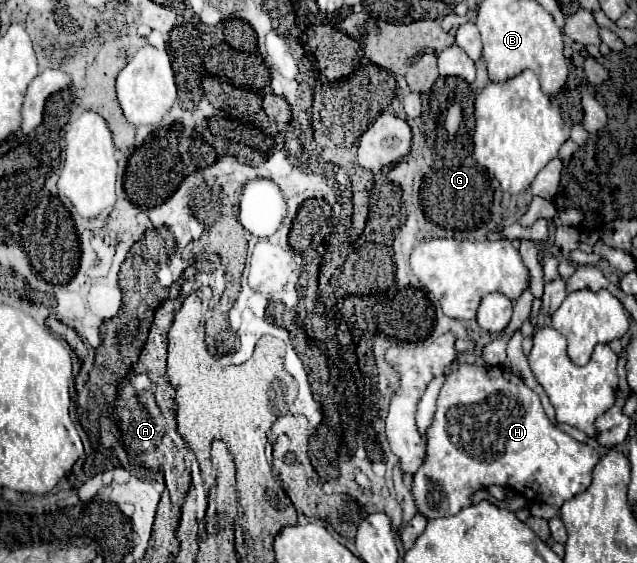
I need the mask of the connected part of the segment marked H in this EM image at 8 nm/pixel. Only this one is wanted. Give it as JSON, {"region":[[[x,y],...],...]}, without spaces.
{"region":[[[462,363],[448,373],[448,379],[440,389],[434,421],[428,429],[426,459],[414,475],[412,491],[416,507],[428,519],[456,515],[462,507],[472,503],[472,493],[490,485],[508,485],[532,503],[562,507],[564,501],[588,489],[592,483],[592,469],[598,459],[598,451],[572,439],[550,423],[542,409],[540,397],[510,369]]]}

